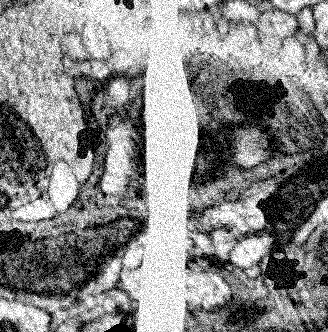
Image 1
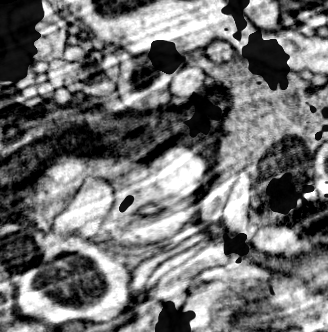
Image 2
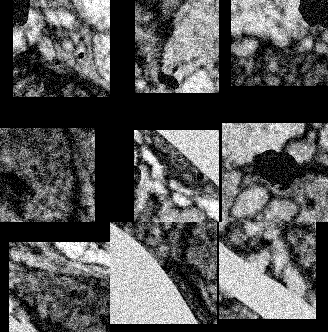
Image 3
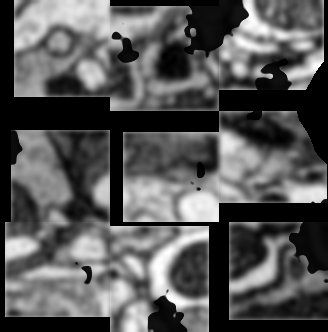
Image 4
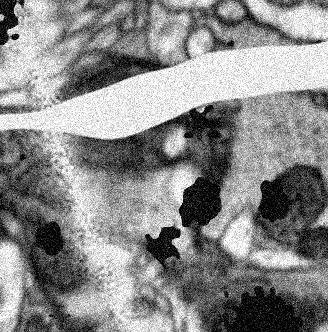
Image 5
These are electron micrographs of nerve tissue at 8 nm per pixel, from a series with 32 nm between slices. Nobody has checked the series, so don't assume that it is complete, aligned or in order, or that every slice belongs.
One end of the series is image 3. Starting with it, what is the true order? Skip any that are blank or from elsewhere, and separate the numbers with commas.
3, 1, 5, 2, 4

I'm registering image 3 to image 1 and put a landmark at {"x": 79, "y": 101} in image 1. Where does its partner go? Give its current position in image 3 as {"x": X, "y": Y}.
{"x": 180, "y": 10}

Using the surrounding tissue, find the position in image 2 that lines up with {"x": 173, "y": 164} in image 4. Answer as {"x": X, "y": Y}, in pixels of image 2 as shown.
{"x": 116, "y": 149}

